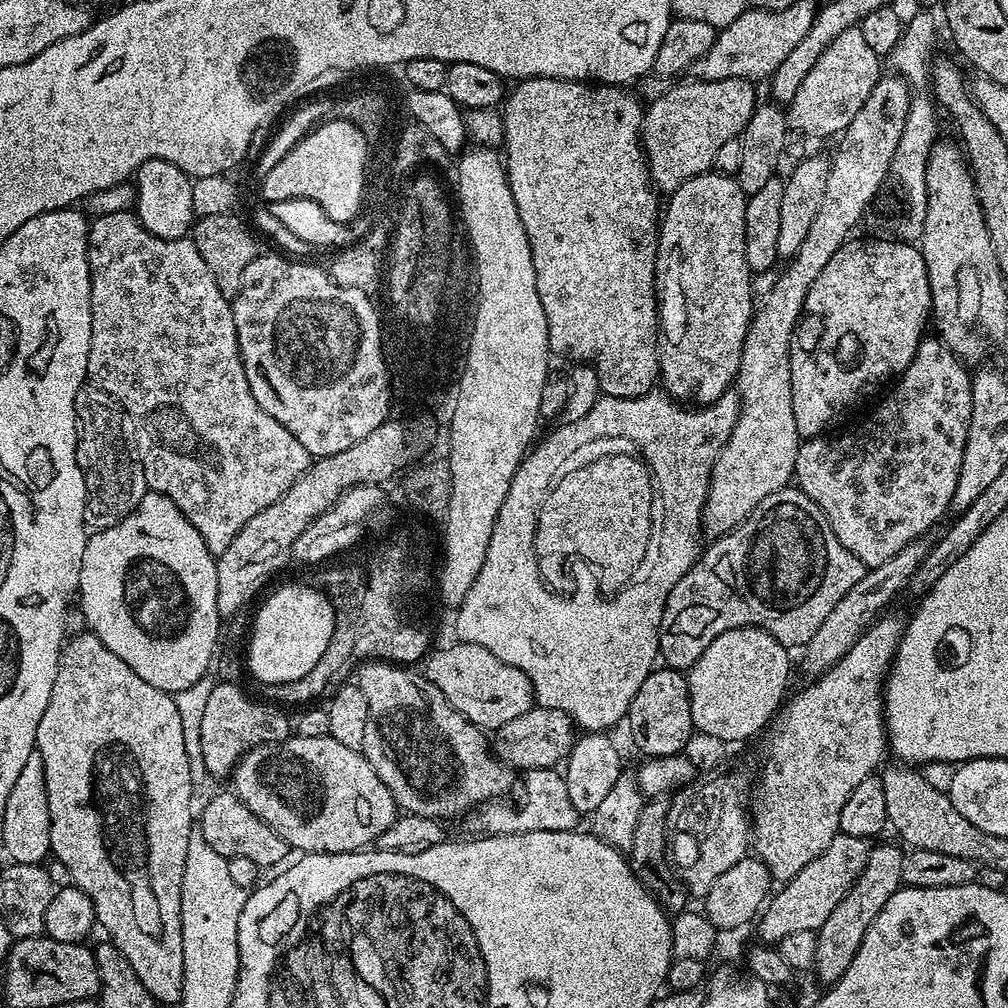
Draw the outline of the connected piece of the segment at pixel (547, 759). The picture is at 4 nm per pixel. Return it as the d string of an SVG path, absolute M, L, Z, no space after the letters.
M533 706L526 714L518 714L518 718L506 722L506 726L495 729L494 748L500 759L516 770L556 768L568 759L577 739L577 729L565 712Z

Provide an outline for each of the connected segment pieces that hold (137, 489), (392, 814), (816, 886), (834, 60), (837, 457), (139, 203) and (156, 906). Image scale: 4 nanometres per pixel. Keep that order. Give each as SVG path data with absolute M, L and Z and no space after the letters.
M88 382L78 390L78 398L74 398L74 410L76 411L76 457L86 482L84 523L92 530L109 528L122 522L122 518L126 518L135 510L138 502L142 502L144 493L149 491L149 486L130 451L130 444L126 439L126 417L120 401L106 394L106 390L102 390L97 384Z
M291 735L287 740L275 745L272 757L260 760L259 751L247 752L240 757L236 771L230 777L231 787L242 803L250 806L264 822L288 843L289 849L297 853L309 852L358 852L375 845L377 838L396 821L398 805L396 799L386 790L382 778L374 774L374 766L364 756L363 751L342 746L333 736L322 738L302 738Z
M845 832L833 838L830 846L826 846L826 850L822 850L822 854L814 858L814 862L806 862L806 866L802 866L802 870L798 870L794 878L783 881L781 888L784 889L780 893L777 891L767 901L758 920L761 936L759 939L765 945L772 946L782 938L786 938L786 934L794 934L798 930L815 932L817 928L820 928L822 922L830 918L834 906L838 906L838 902L846 898L858 874L862 874L866 866L869 847L869 841L854 838Z
M859 27L842 30L826 50L814 62L814 66L802 86L798 86L798 94L794 94L791 104L787 105L786 115L788 127L793 133L801 132L804 136L839 137L844 132L870 92L882 77L880 71L881 57L866 46L866 38L862 38Z
M925 338L920 341L910 366L906 366L906 370L900 373L898 379L891 385L892 393L853 432L844 432L841 436L832 436L833 434L814 436L805 439L800 445L794 473L795 483L824 511L838 542L842 542L842 546L846 546L846 550L850 550L850 554L854 554L854 558L858 558L858 562L862 562L865 569L882 566L882 562L894 558L898 550L923 537L926 534L924 532L934 527L943 518L944 511L947 513L951 507L954 486L958 486L958 470L962 470L962 454L966 446L966 434L970 426L970 410L972 409L972 376L963 367L967 368L960 357L945 346L943 340Z
M147 159L134 178L134 211L143 228L163 240L185 239L196 220L193 179L165 159Z
M90 630L71 637L60 651L58 678L54 678L54 690L50 690L50 702L46 702L46 714L38 722L36 750L42 754L45 763L46 794L49 795L48 846L51 855L70 870L73 885L81 888L94 906L96 924L104 927L111 944L134 966L134 974L150 990L157 1005L175 1006L182 998L182 922L180 921L180 895L182 894L182 874L186 866L186 846L194 839L194 808L192 812L192 775L190 758L186 754L186 738L182 734L182 718L173 693L158 690L150 682L142 682L118 654L114 654Z

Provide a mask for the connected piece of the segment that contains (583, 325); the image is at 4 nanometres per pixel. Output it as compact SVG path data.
M534 76L519 81L515 87L513 92L511 89L507 93L502 104L502 156L506 161L508 185L514 194L514 206L518 206L518 218L522 218L526 238L530 238L530 254L534 258L538 298L542 298L542 310L546 310L549 349L555 355L557 352L560 356L569 356L572 362L589 364L598 374L600 390L605 397L613 396L616 402L635 402L640 396L647 396L657 387L660 374L660 305L656 291L656 241L662 204L661 201L660 204L656 201L658 192L653 185L652 175L648 172L648 160L644 156L642 129L645 105L635 95L632 97L627 87L614 84Z

